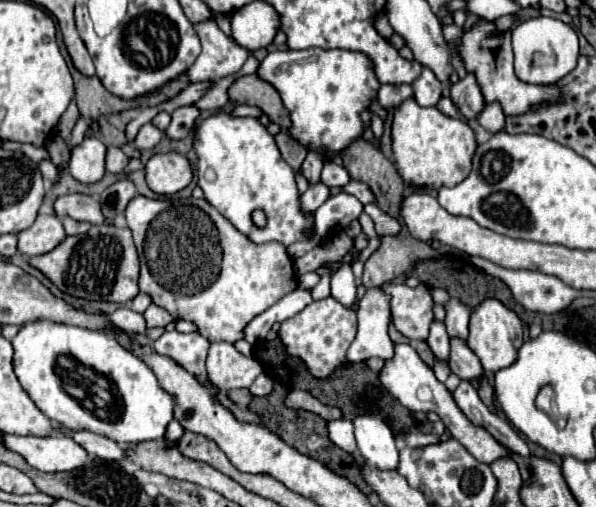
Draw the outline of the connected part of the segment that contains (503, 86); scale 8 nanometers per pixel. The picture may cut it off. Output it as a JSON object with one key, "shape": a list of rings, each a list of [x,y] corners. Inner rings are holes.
{"shape":[[[481,19],[481,23],[477,27],[473,27],[469,33],[463,35],[461,39],[461,47],[459,53],[465,61],[467,71],[475,73],[477,83],[483,91],[483,97],[487,103],[491,101],[499,101],[505,115],[521,115],[525,111],[529,111],[529,107],[533,107],[533,103],[539,101],[553,101],[559,99],[559,89],[555,85],[527,85],[527,87],[517,87],[517,75],[513,73],[513,65],[507,63],[507,59],[513,59],[511,49],[501,49],[501,37],[509,37],[509,33],[499,33],[495,31],[493,23]],[[505,61],[505,65],[501,65]]]}

